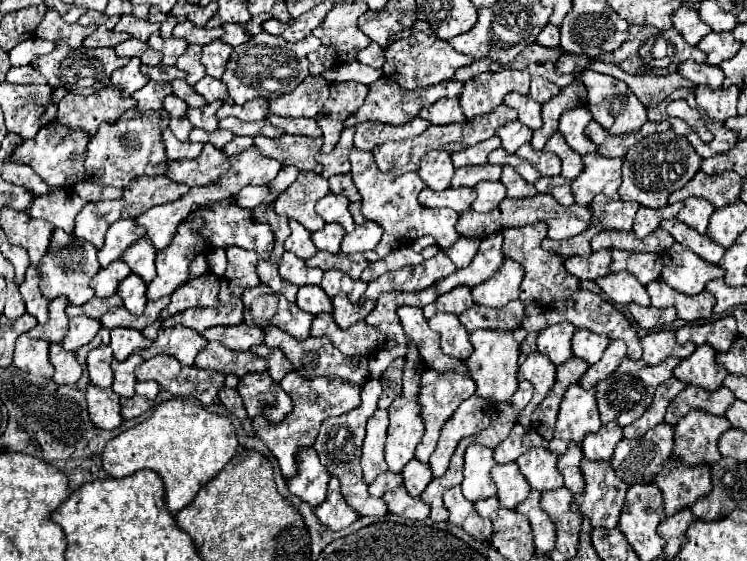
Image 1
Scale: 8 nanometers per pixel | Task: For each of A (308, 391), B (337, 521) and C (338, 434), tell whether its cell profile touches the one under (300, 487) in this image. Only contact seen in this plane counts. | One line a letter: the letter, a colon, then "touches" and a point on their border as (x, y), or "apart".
A: touches (295, 460)
B: touches (326, 494)
C: touches (320, 461)

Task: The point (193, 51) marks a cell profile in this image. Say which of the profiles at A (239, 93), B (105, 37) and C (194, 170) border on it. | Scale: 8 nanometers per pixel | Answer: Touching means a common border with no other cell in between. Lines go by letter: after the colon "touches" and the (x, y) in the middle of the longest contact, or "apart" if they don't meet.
A: apart
B: apart
C: apart

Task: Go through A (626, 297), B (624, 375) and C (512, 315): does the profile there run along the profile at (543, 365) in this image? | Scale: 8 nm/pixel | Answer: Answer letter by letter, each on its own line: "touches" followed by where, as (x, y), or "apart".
A: apart
B: apart
C: apart

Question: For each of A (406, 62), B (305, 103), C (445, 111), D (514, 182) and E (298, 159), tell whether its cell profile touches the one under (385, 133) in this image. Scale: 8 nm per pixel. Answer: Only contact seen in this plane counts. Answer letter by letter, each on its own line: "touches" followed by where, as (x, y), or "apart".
A: apart
B: apart
C: touches (425, 119)
D: apart
E: apart

